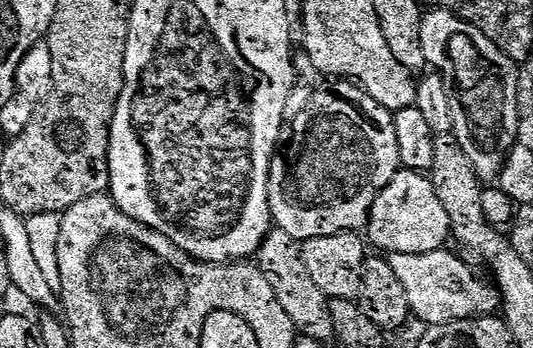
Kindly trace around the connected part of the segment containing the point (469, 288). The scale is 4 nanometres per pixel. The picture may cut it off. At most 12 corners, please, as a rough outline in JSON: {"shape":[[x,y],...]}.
{"shape":[[442,247],[388,254],[425,327],[499,309],[496,288],[480,285]]}

